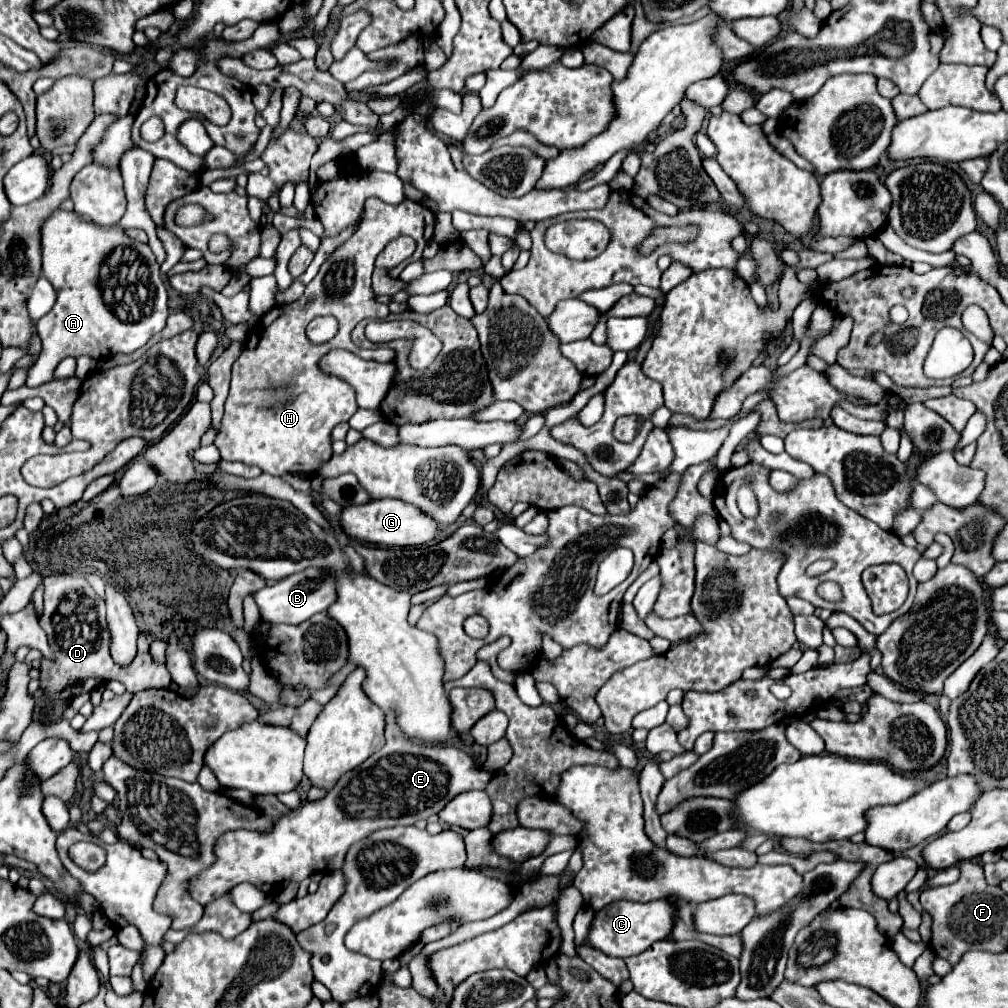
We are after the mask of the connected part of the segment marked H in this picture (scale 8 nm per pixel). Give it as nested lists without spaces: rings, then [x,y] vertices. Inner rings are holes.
[[[369,198],[365,202],[365,216],[357,232],[333,252],[329,262],[321,266],[313,282],[305,286],[305,294],[283,308],[275,306],[257,322],[245,340],[239,360],[233,364],[223,428],[215,438],[215,446],[221,450],[223,460],[255,464],[271,476],[313,476],[313,472],[331,458],[331,430],[341,422],[349,422],[359,406],[351,384],[321,372],[319,360],[335,348],[355,352],[365,360],[391,362],[395,358],[395,352],[389,348],[361,350],[353,346],[351,330],[365,318],[385,318],[389,314],[389,306],[375,300],[371,287],[377,254],[397,236],[415,236],[417,250],[407,261],[389,271],[390,276],[398,278],[405,266],[422,258],[423,248],[433,238],[433,228],[435,214],[417,202],[403,202],[397,206],[385,204],[379,198]],[[315,314],[331,314],[339,320],[339,332],[331,342],[311,344],[305,336],[305,328]],[[265,318],[276,319],[271,325],[263,326]],[[239,444],[255,446],[255,450],[249,448],[245,452]]]

